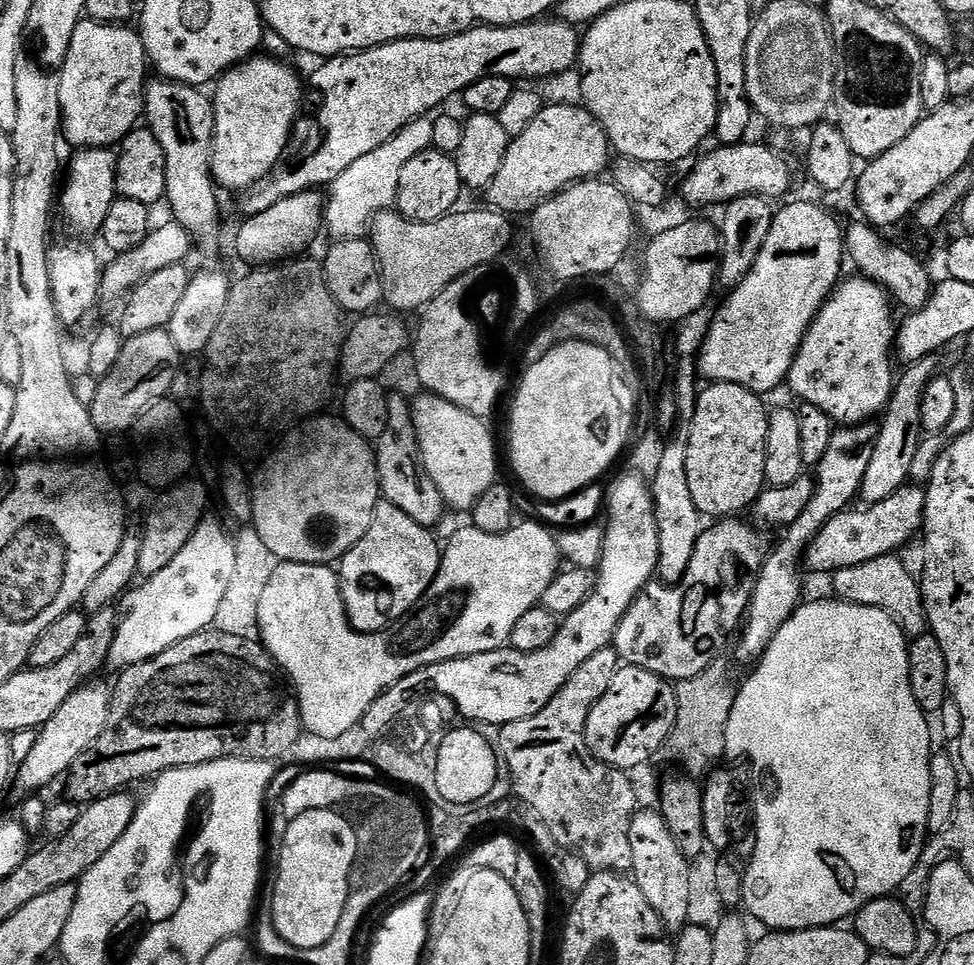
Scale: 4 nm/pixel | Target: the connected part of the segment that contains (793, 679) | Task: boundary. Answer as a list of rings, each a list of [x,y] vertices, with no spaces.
[[[831,598],[832,600],[816,600],[813,604],[808,602],[801,603],[800,607],[790,617],[786,623],[778,630],[778,634],[774,634],[774,638],[770,642],[770,646],[764,651],[758,663],[751,669],[752,672],[748,676],[748,681],[743,685],[739,685],[736,693],[736,701],[733,710],[730,712],[729,725],[726,726],[726,746],[725,753],[729,757],[745,756],[749,761],[760,760],[760,764],[764,764],[764,768],[772,768],[772,773],[776,776],[776,781],[780,784],[780,792],[776,795],[776,800],[766,802],[766,806],[755,806],[754,808],[754,827],[756,830],[756,842],[750,853],[750,861],[752,865],[746,868],[744,872],[744,898],[743,907],[748,907],[747,915],[753,916],[756,920],[761,920],[765,924],[765,929],[775,930],[777,932],[801,932],[804,928],[826,928],[829,926],[839,925],[844,919],[855,917],[862,906],[866,906],[870,902],[874,902],[883,896],[892,896],[902,886],[902,882],[906,882],[906,878],[912,876],[912,872],[916,869],[916,864],[920,860],[920,855],[924,853],[925,847],[930,839],[928,830],[928,819],[930,818],[930,762],[934,755],[934,747],[932,748],[932,728],[928,725],[929,717],[922,710],[922,706],[918,706],[918,702],[914,702],[914,690],[910,690],[910,658],[908,657],[909,637],[904,635],[904,631],[900,629],[900,623],[890,614],[886,614],[882,610],[878,610],[874,606],[862,606],[861,604],[848,604],[845,600],[839,598]]]

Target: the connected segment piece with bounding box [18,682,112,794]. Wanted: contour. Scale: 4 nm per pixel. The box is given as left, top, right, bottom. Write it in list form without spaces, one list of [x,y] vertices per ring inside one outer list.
[[[89,682],[82,685],[78,690],[62,702],[58,714],[50,718],[37,731],[34,750],[30,750],[30,755],[26,757],[26,762],[18,765],[18,784],[25,788],[25,793],[36,794],[48,787],[55,780],[63,777],[71,769],[73,762],[110,726],[112,719],[112,688],[109,685]]]

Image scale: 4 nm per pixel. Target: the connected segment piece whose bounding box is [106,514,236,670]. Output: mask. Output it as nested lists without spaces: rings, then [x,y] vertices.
[[[212,514],[205,515],[203,522],[194,530],[190,542],[182,546],[170,566],[158,574],[147,577],[144,584],[137,583],[123,597],[123,619],[117,623],[112,646],[106,657],[109,665],[123,670],[132,664],[140,664],[151,656],[170,650],[182,638],[190,638],[199,632],[207,632],[216,623],[218,606],[234,579],[236,540],[224,529],[224,524]]]

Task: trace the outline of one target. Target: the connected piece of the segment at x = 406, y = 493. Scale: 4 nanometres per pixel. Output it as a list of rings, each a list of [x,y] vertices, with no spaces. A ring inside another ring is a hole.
[[[393,391],[389,395],[388,405],[390,419],[386,422],[386,434],[382,434],[374,444],[381,497],[387,503],[398,506],[398,510],[410,514],[410,518],[414,518],[414,522],[424,528],[435,529],[436,523],[443,518],[444,512],[446,513],[446,505],[442,494],[438,494],[438,486],[434,486],[434,478],[426,474],[426,462],[422,462],[422,450],[414,428],[409,397]]]

